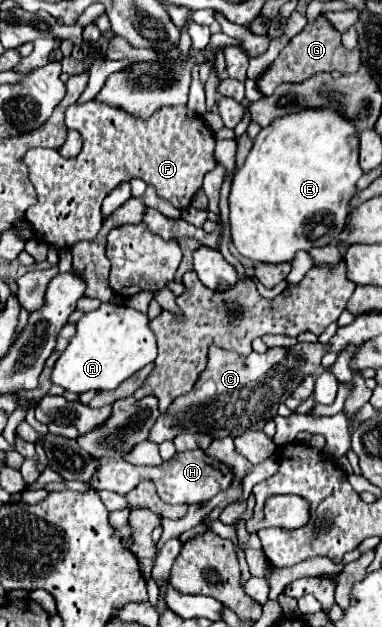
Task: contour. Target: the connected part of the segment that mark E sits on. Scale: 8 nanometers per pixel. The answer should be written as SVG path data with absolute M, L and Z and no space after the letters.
M332 100L322 110L302 110L290 118L280 118L254 140L244 166L234 174L228 198L232 242L244 258L266 264L290 262L298 250L332 244L342 230L356 182L364 172L358 166L358 132L352 122L340 118L336 106L338 102Z

